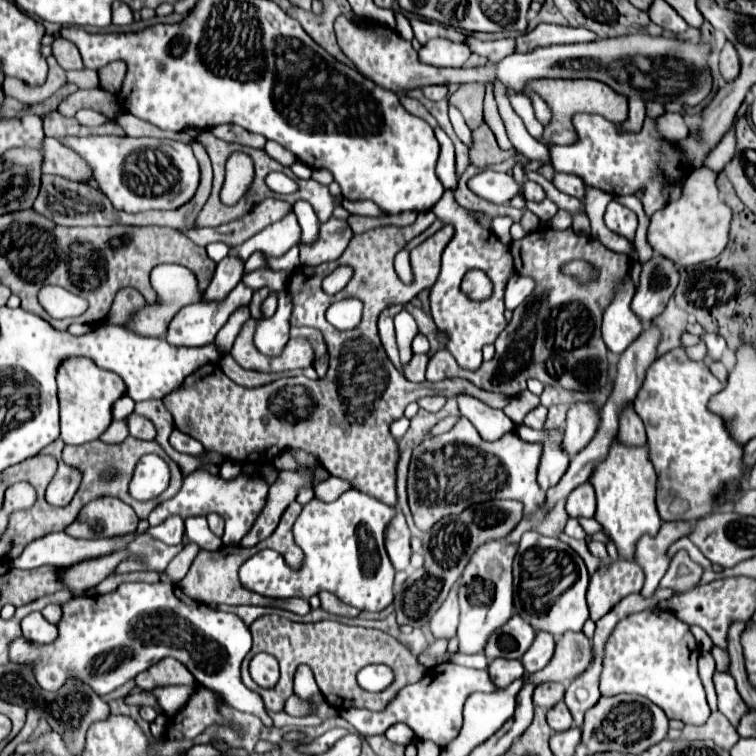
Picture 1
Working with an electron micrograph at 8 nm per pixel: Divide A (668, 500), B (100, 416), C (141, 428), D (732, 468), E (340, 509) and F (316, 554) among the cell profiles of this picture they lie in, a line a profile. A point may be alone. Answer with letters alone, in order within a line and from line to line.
A D
B
C
E F

